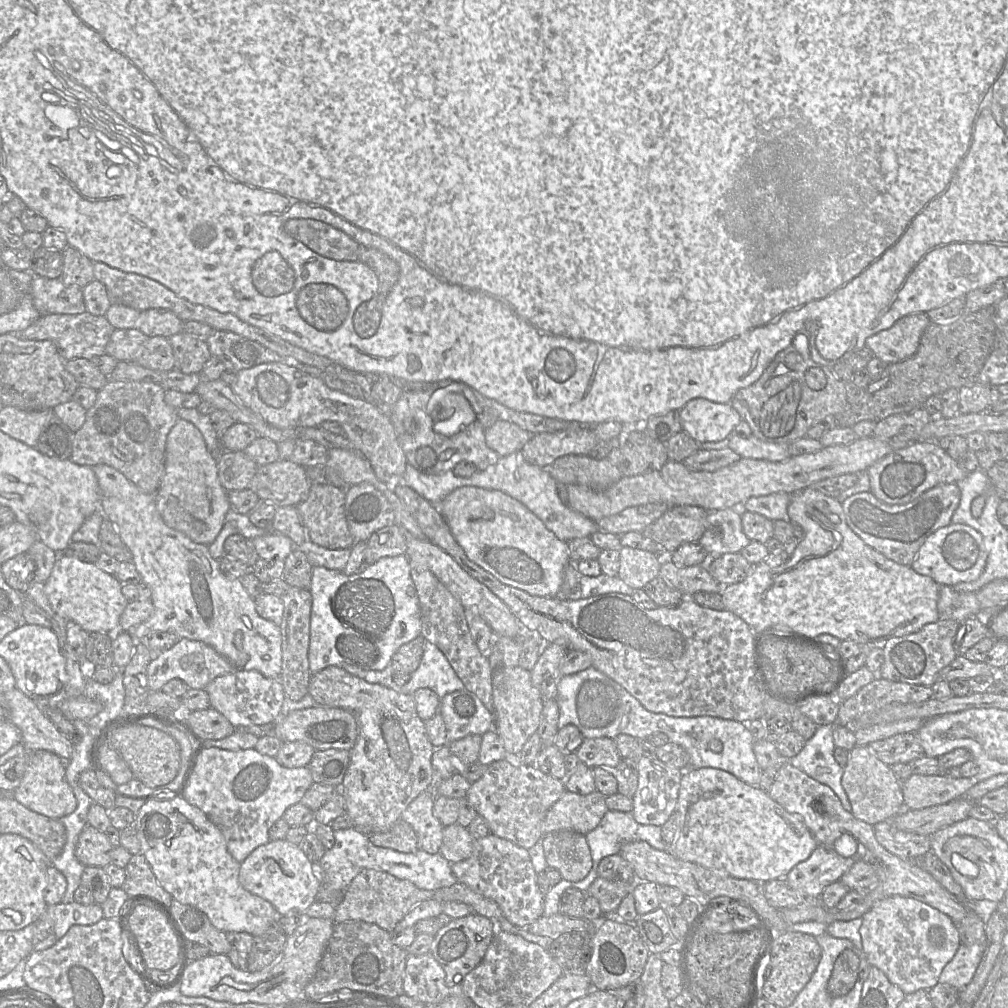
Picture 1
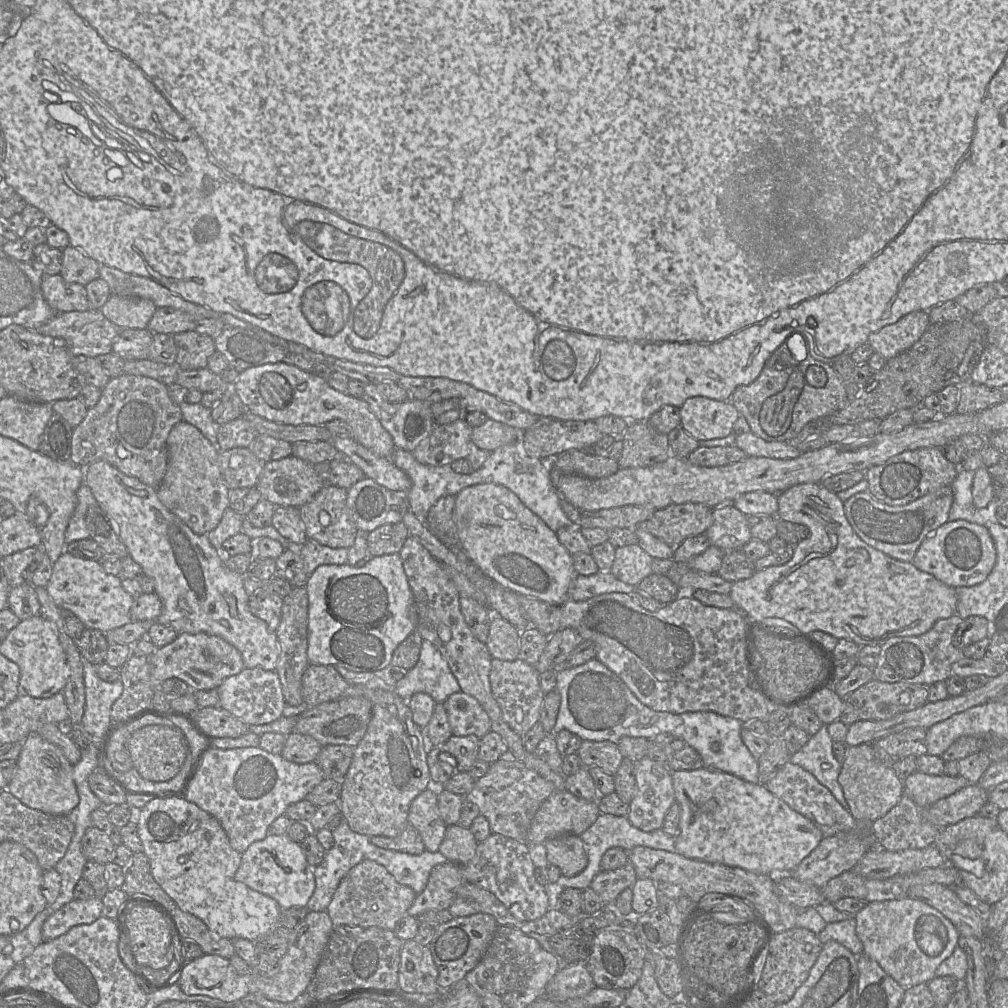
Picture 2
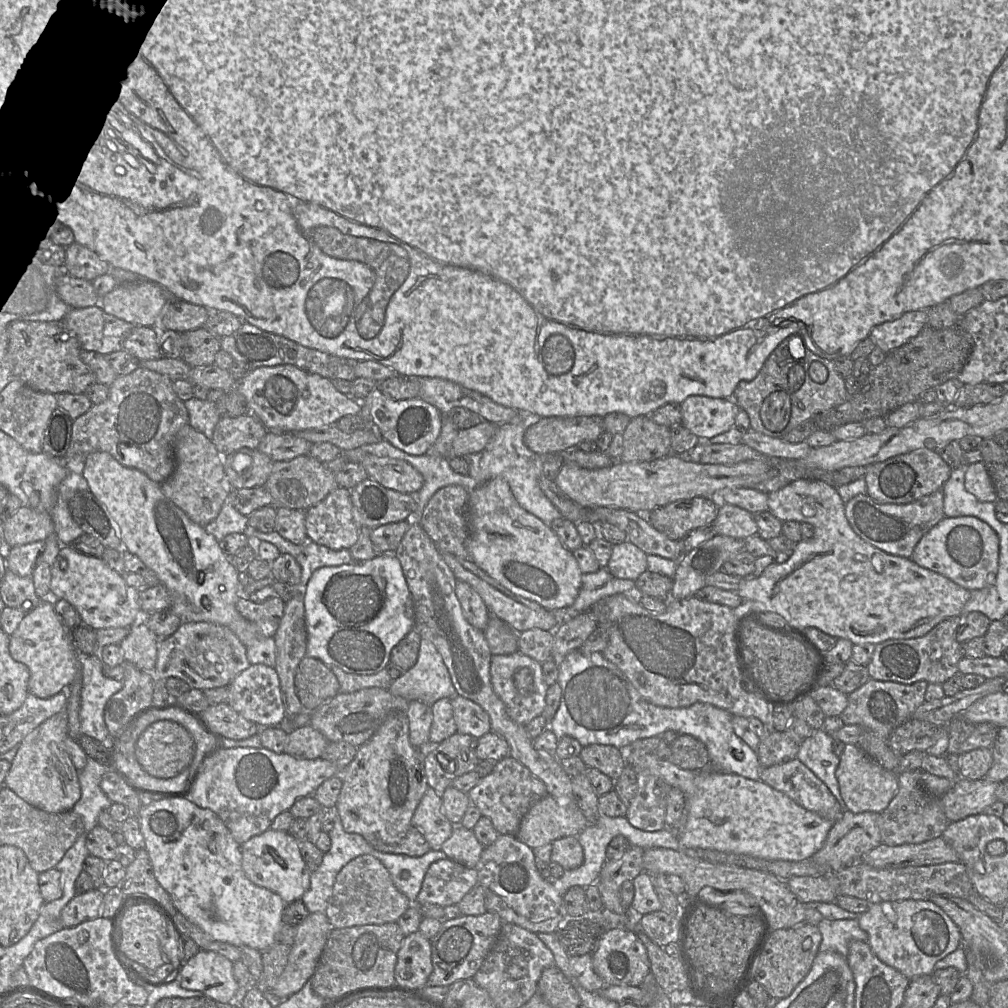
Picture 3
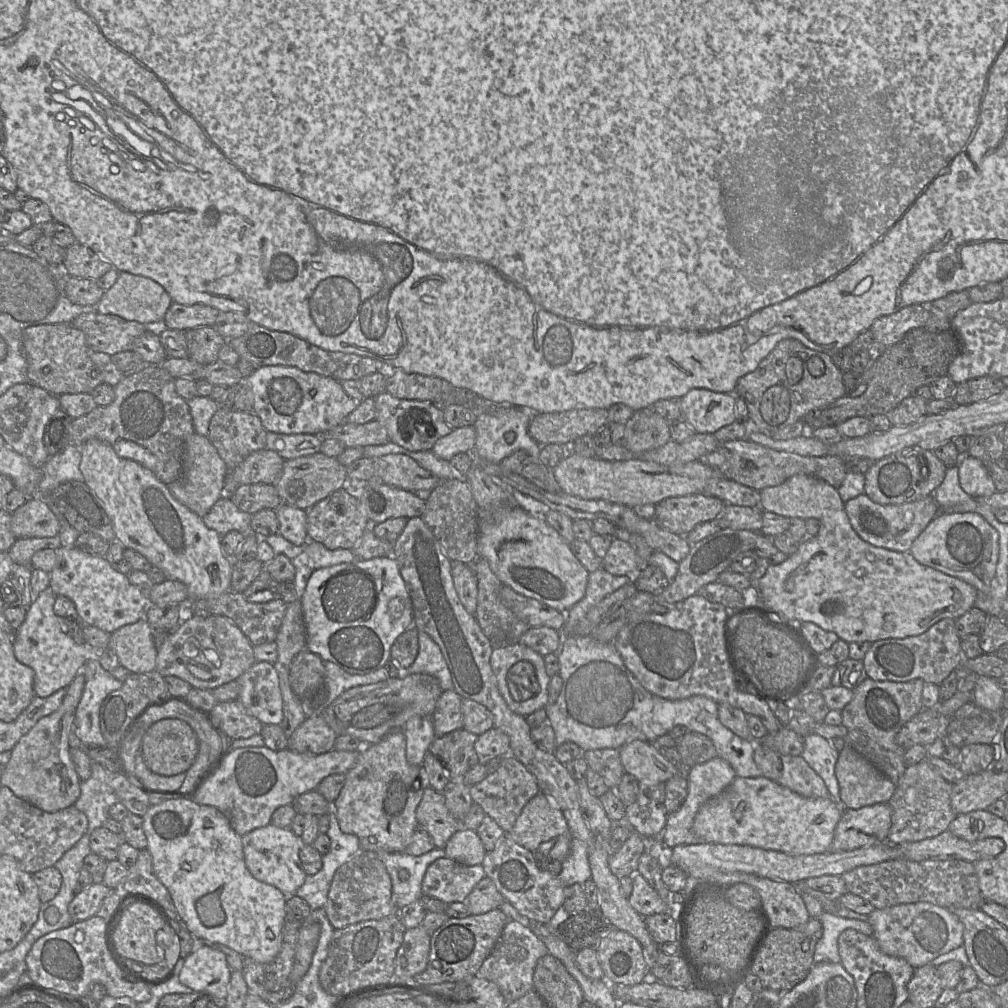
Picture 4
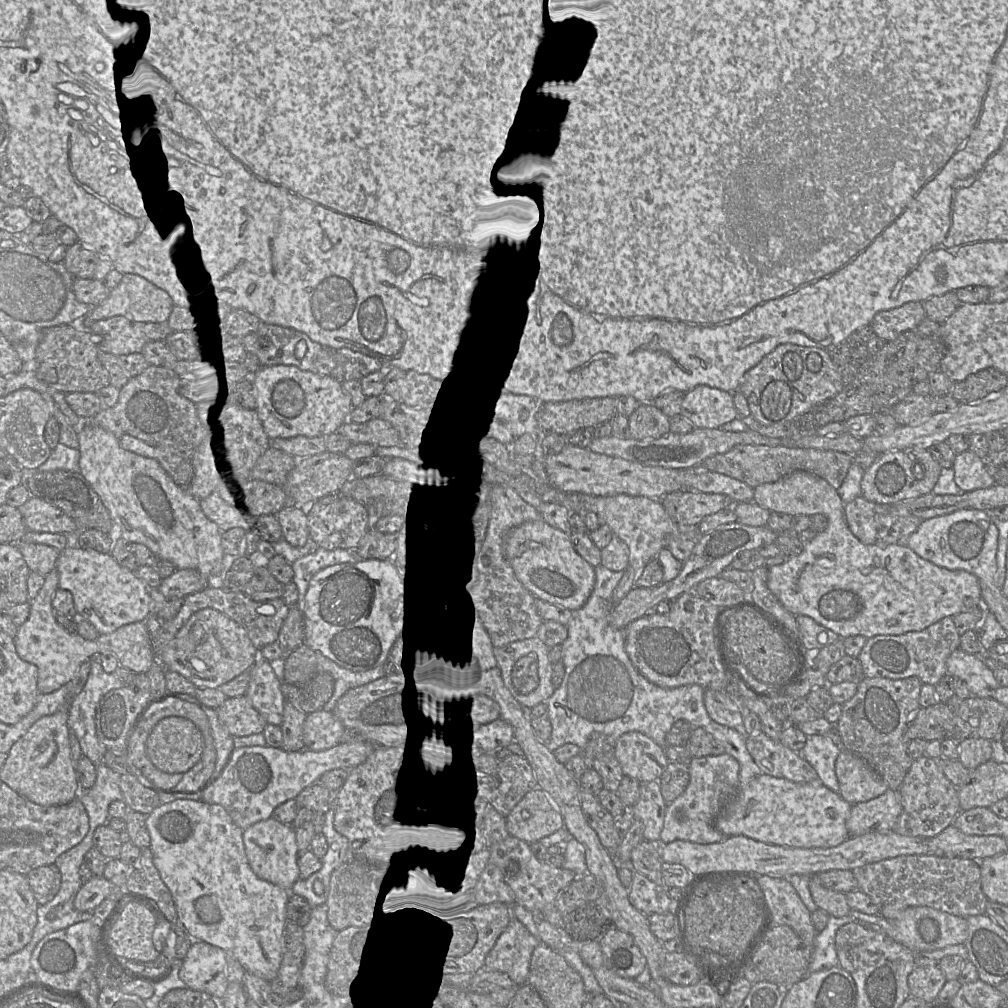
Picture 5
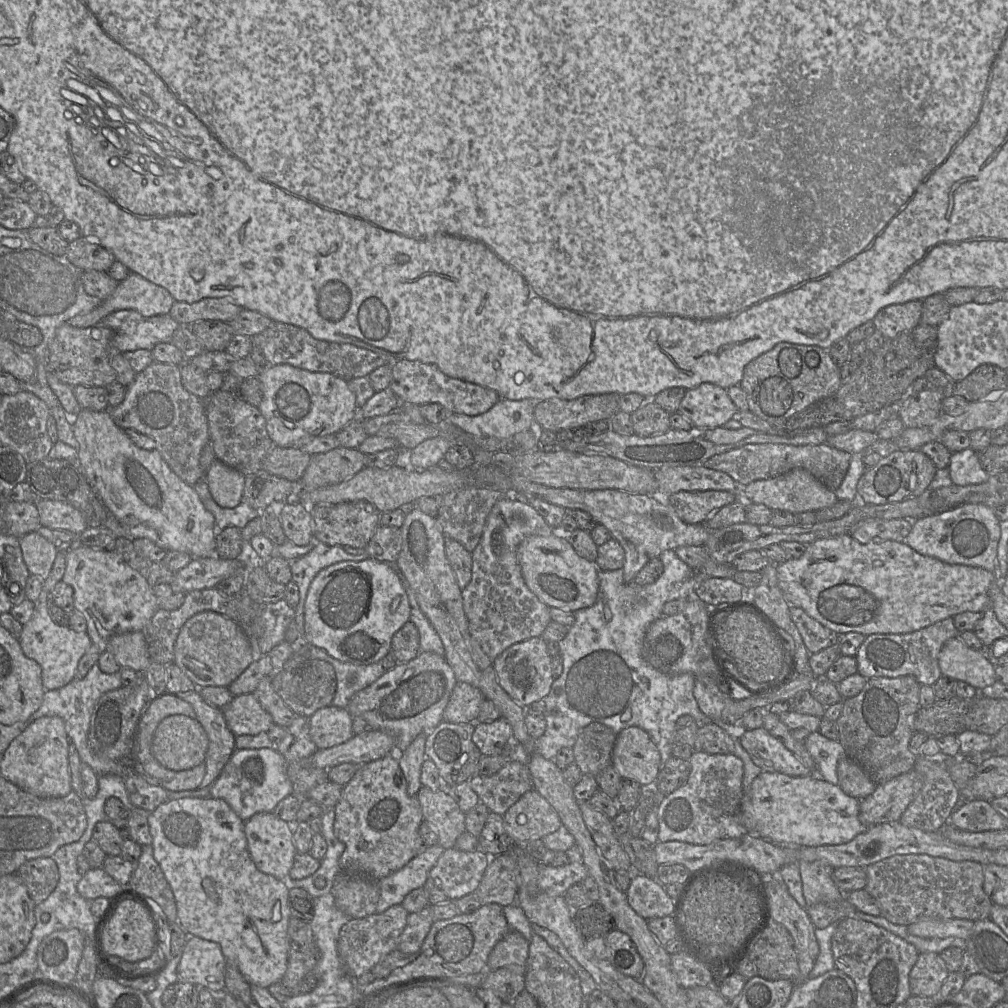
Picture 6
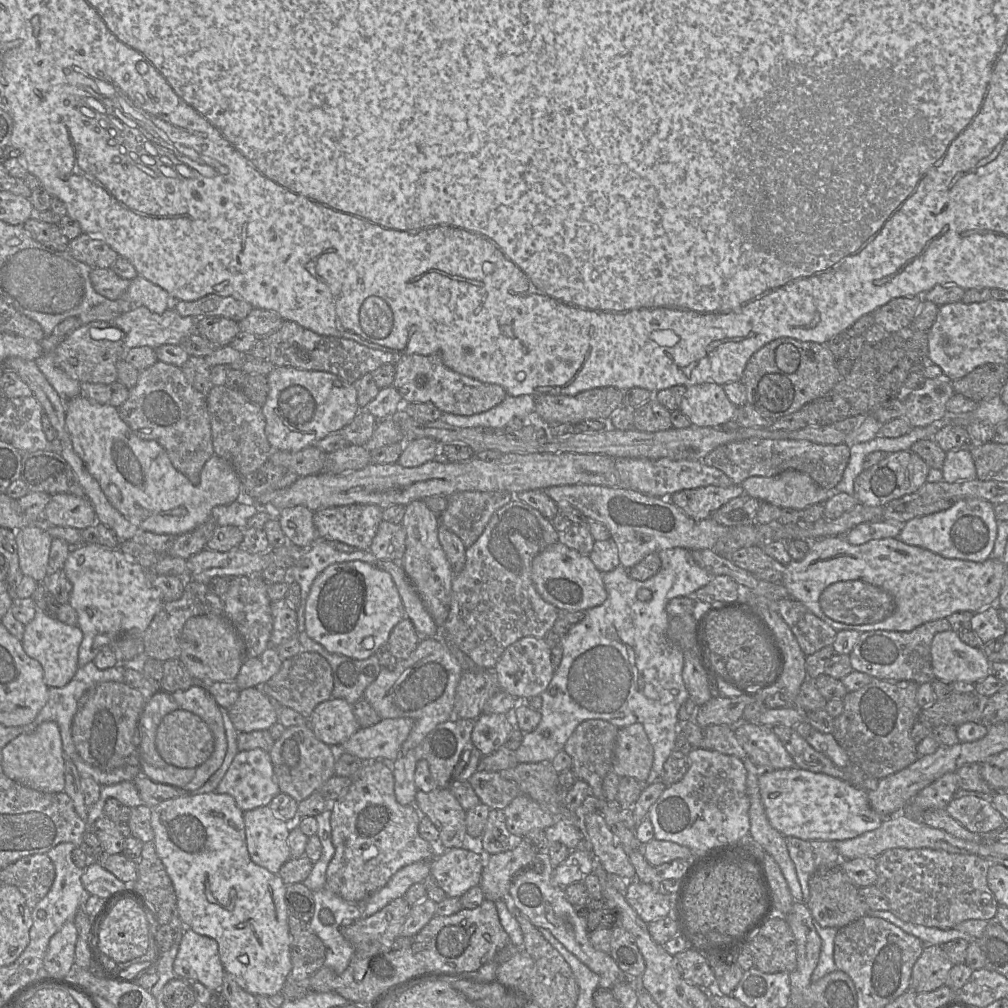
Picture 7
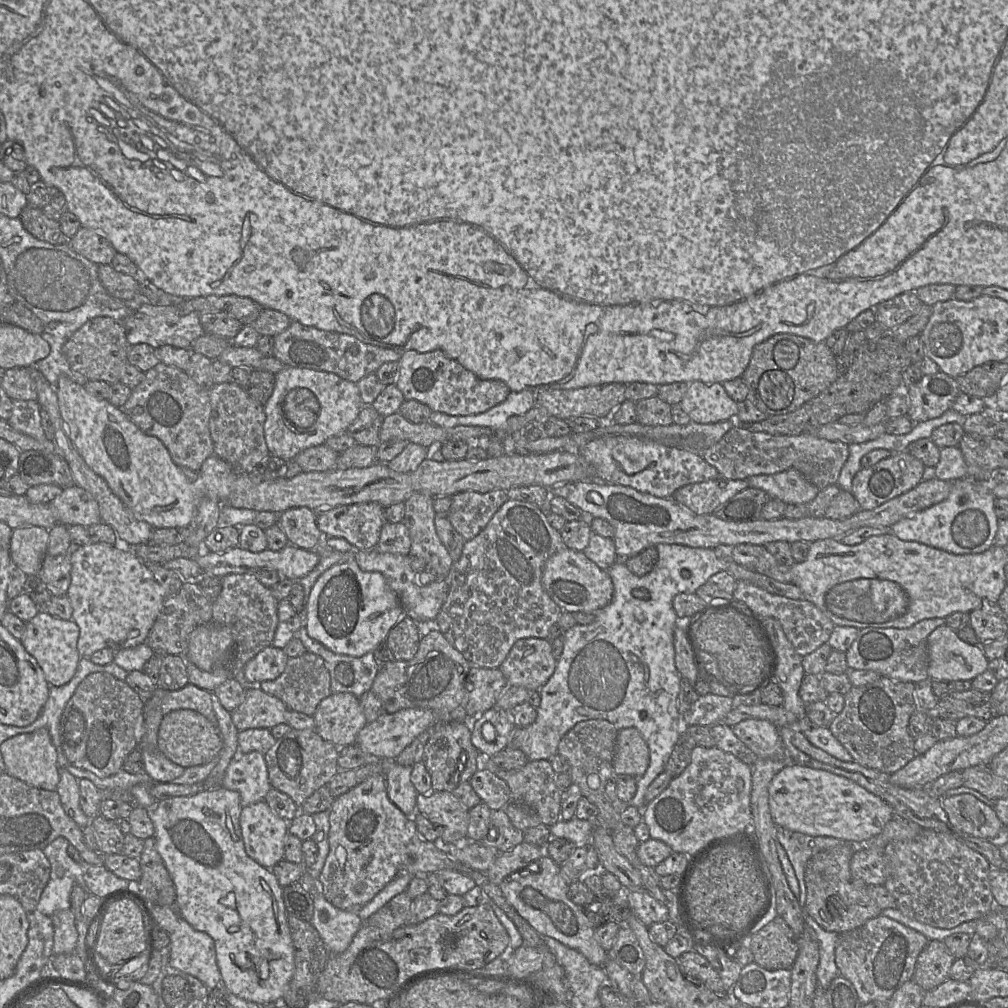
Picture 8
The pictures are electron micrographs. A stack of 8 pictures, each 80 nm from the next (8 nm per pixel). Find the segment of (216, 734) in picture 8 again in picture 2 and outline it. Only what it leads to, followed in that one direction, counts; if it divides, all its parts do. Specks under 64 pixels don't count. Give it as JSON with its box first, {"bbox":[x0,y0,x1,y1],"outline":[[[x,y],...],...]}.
{"bbox":[128,725,187,782],"outline":[[[148,725],[135,731],[128,741],[133,767],[146,780],[163,782],[172,779],[182,768],[187,756],[187,742],[179,727]]]}

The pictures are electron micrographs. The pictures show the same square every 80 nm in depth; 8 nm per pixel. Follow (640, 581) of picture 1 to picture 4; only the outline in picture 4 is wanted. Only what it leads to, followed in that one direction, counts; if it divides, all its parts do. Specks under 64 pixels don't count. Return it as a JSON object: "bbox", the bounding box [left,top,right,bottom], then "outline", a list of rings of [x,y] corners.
{"bbox":[602,538,639,583],"outline":[[[614,538],[602,559],[602,567],[615,576],[630,576],[634,583],[635,575],[639,574],[637,555],[625,540]]]}

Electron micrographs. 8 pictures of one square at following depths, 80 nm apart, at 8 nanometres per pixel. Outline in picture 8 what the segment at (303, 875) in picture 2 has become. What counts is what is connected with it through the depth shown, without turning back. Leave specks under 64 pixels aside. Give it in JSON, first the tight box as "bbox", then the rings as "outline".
{"bbox":[239,801,289,870],"outline":[[[265,801],[242,806],[239,823],[245,852],[255,862],[271,870],[284,858],[289,821],[277,815]]]}

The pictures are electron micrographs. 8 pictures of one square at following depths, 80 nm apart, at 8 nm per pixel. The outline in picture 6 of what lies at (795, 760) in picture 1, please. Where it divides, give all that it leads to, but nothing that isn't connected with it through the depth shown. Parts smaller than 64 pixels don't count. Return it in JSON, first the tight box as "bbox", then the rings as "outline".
{"bbox":[805,732,846,785],"outline":[[[811,732],[805,747],[816,762],[816,774],[827,782],[838,785],[837,765],[842,757],[846,757],[840,742],[828,739],[820,732]]]}

